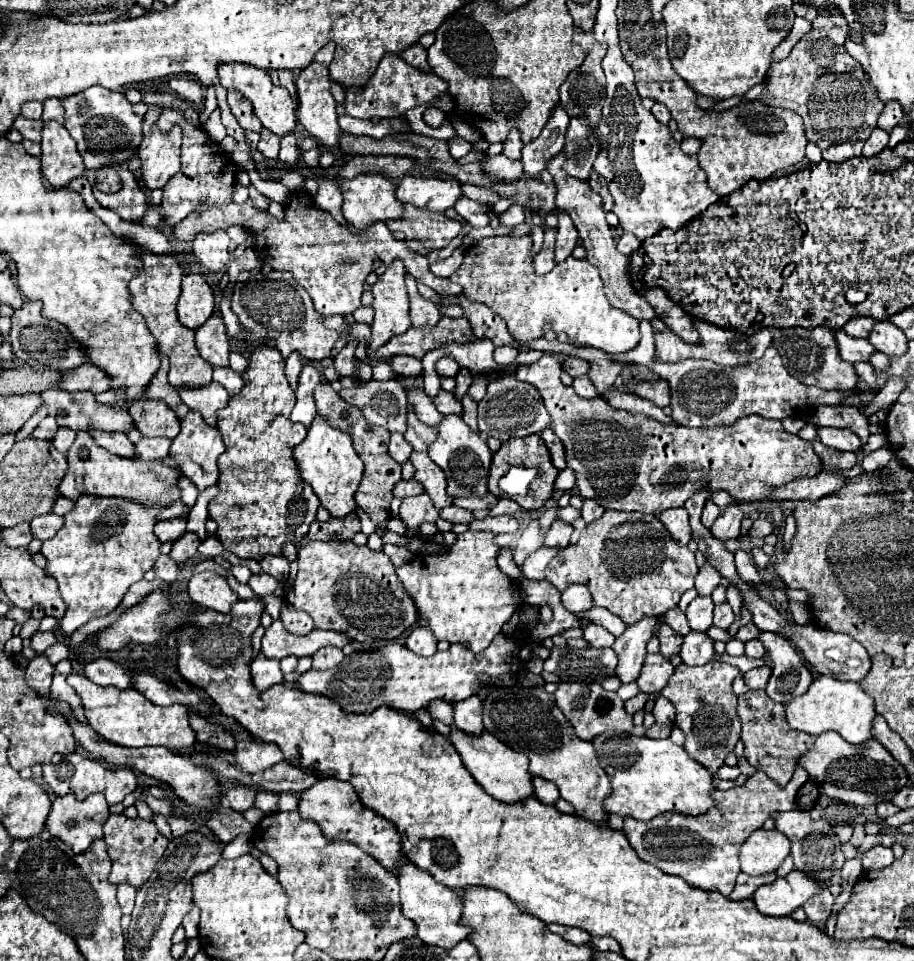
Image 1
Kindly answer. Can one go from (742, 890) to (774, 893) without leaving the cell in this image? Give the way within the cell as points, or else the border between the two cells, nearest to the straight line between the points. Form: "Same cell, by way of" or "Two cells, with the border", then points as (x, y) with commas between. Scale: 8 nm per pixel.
Two cells, with the border (752, 898), (754, 896), (754, 893), (761, 886), (773, 883), (777, 879), (777, 877)

